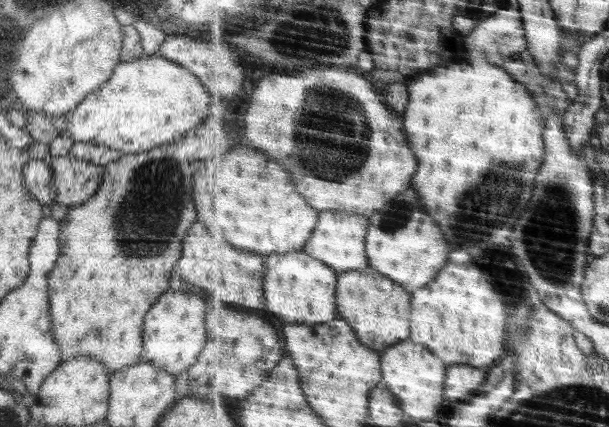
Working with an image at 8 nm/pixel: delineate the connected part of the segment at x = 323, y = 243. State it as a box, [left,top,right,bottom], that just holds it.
[305,210,371,275]

